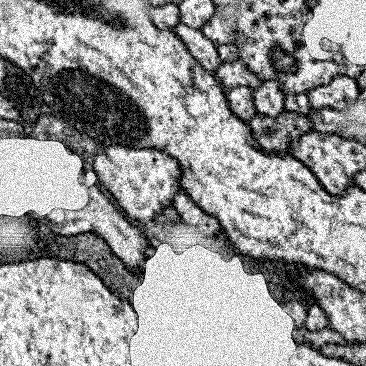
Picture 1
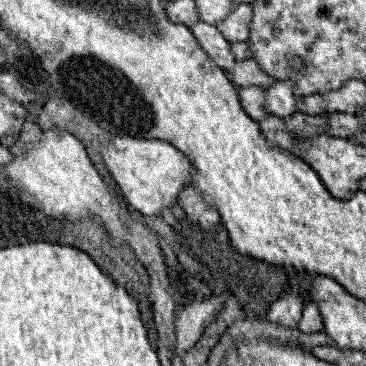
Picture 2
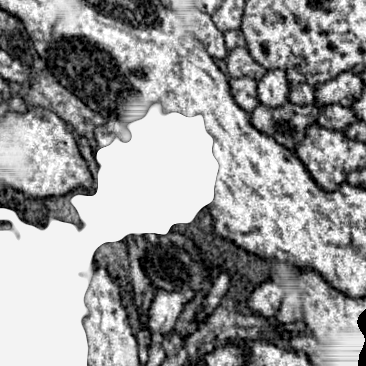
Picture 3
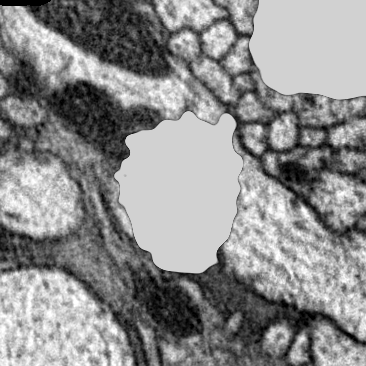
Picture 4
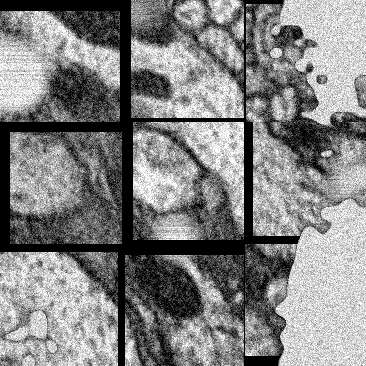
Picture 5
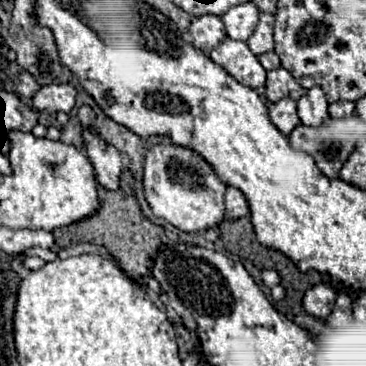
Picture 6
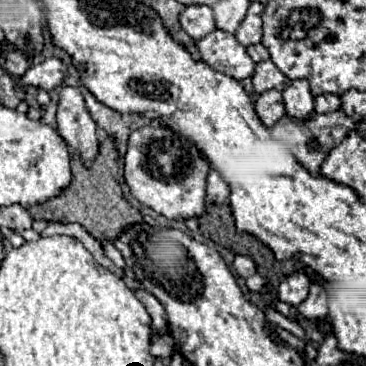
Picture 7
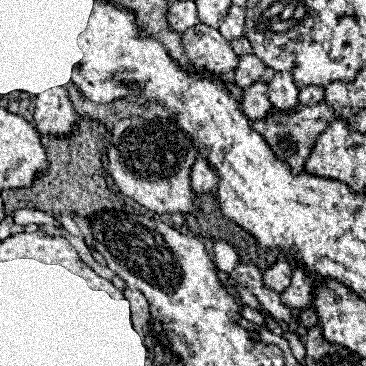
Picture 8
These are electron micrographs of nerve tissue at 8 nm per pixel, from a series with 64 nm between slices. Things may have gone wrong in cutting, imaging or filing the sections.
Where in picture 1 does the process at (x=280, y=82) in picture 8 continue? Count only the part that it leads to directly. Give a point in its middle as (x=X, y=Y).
(x=269, y=100)

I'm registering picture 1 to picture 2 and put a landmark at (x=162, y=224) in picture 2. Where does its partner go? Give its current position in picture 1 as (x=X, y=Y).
(x=161, y=231)

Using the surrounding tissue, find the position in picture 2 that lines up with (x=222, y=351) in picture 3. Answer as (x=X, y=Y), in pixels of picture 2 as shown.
(x=244, y=363)

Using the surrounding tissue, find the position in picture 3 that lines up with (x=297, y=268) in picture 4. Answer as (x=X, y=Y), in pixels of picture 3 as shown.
(x=290, y=224)

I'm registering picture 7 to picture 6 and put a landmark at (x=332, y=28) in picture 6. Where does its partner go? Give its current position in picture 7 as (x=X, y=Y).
(x=318, y=21)

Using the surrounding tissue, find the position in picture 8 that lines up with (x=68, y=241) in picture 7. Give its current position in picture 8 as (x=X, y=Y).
(x=51, y=236)

